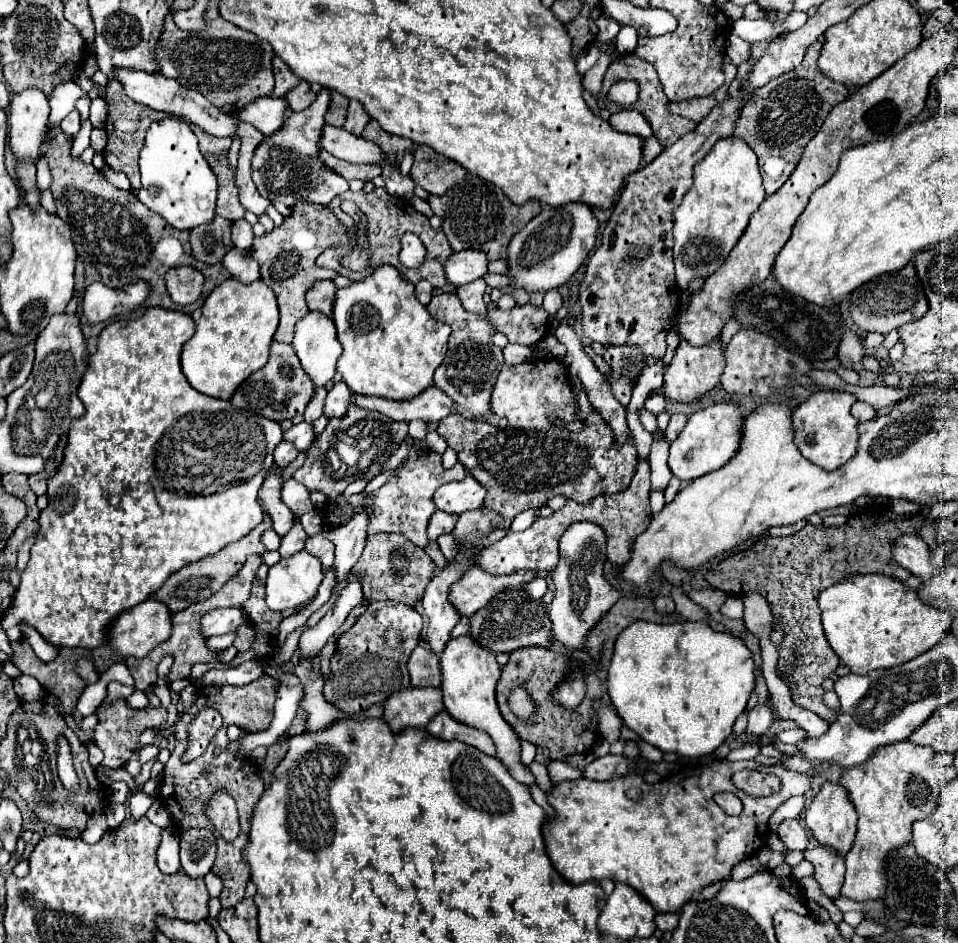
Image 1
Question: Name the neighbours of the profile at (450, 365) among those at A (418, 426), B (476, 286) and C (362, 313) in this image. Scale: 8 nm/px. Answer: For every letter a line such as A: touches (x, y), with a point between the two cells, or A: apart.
A: apart
B: touches (468, 310)
C: touches (447, 341)

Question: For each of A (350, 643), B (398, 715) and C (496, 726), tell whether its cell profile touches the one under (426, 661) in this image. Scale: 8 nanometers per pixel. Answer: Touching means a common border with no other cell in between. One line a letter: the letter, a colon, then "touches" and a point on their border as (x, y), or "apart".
A: touches (407, 663)
B: touches (425, 687)
C: touches (440, 671)

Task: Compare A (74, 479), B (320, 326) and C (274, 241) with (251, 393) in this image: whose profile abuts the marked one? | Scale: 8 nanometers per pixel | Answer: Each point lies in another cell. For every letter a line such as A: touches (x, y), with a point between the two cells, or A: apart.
A: touches (254, 412)
B: touches (302, 366)
C: touches (282, 341)

